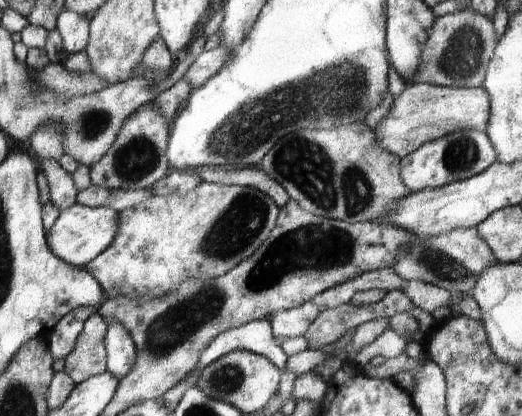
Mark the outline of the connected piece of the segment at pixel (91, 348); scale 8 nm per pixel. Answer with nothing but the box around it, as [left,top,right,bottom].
[66,312,110,384]

